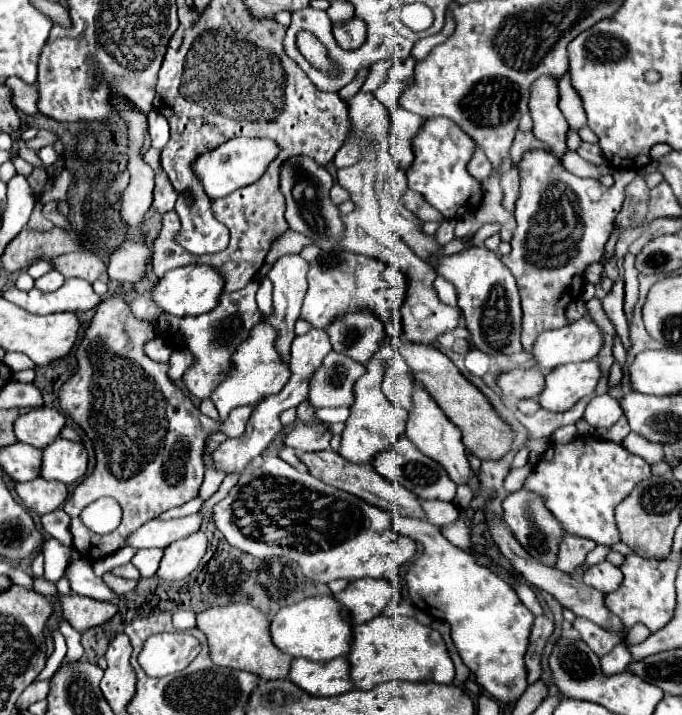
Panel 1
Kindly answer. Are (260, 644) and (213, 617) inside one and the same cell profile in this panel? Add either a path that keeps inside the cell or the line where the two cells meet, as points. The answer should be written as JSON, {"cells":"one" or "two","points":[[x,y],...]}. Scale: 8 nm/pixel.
{"cells":"one","points":[[256,635]]}

